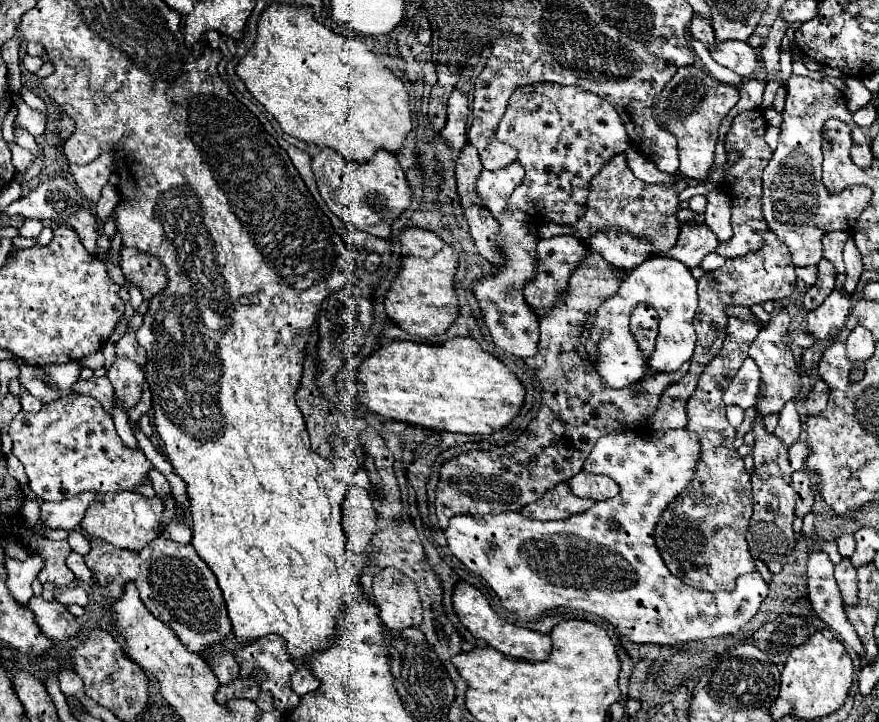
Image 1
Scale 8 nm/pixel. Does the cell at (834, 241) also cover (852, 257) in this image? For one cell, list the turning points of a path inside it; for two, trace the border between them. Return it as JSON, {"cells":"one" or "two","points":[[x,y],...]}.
{"cells":"two","points":[[845,273],[846,268],[844,263],[844,247],[851,234]]}

